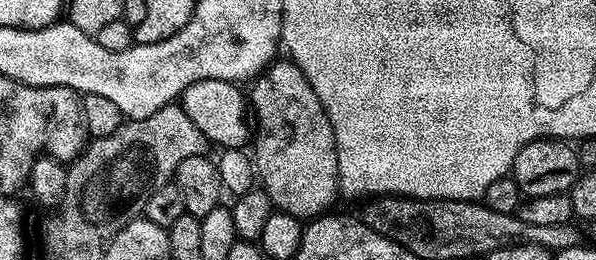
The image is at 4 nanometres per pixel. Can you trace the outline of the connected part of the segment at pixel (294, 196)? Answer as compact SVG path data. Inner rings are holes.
M288 58L281 59L270 64L264 72L260 73L260 75L252 81L252 84L254 83L253 89L248 89L247 92L247 104L251 109L252 119L255 121L255 135L251 140L251 155L259 173L260 187L264 188L267 195L271 198L274 209L296 216L298 220L305 222L310 218L316 218L328 213L330 209L332 209L329 207L332 206L333 199L339 196L339 158L337 157L337 143L335 142L335 130L331 130L331 122L323 110L323 102L319 102L319 94L315 94L315 90L311 90L311 82L307 82L303 70L299 70L297 64L294 64L293 61Z

